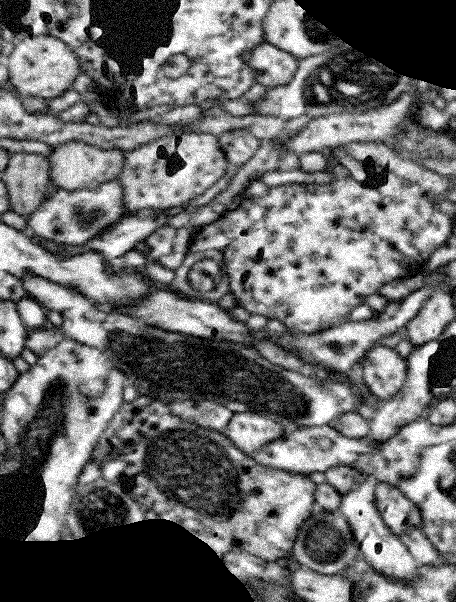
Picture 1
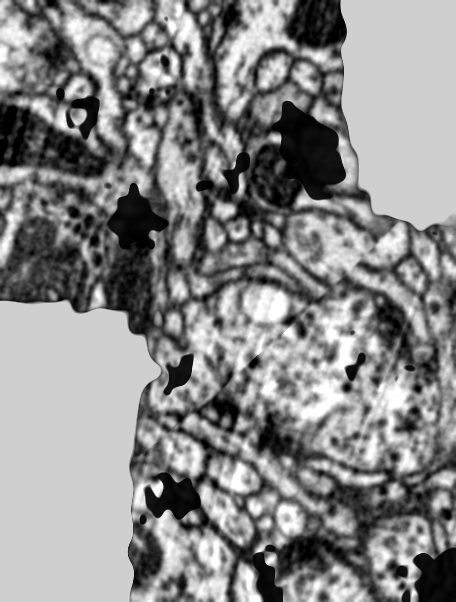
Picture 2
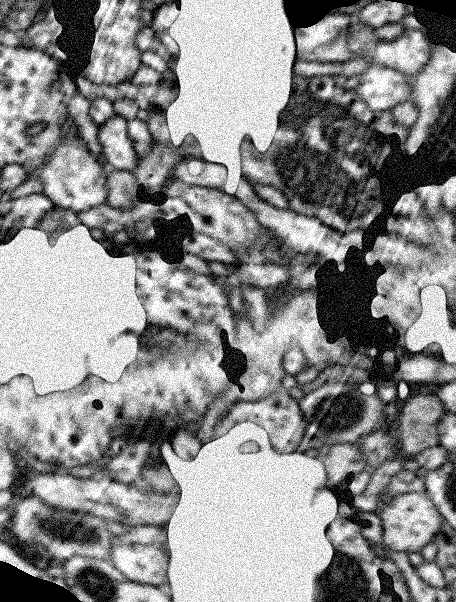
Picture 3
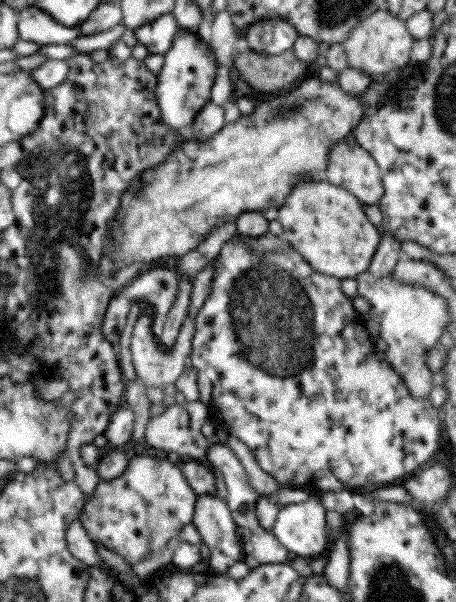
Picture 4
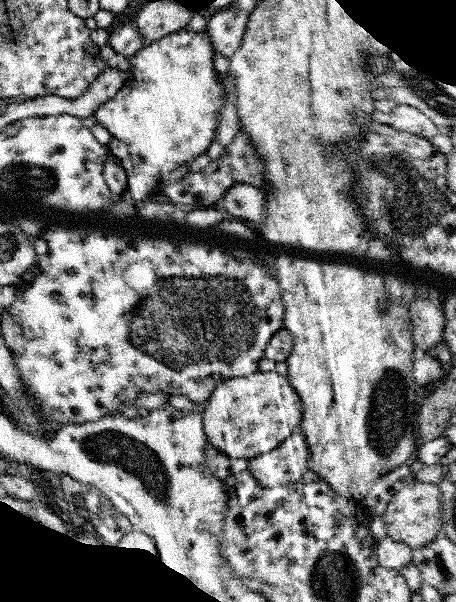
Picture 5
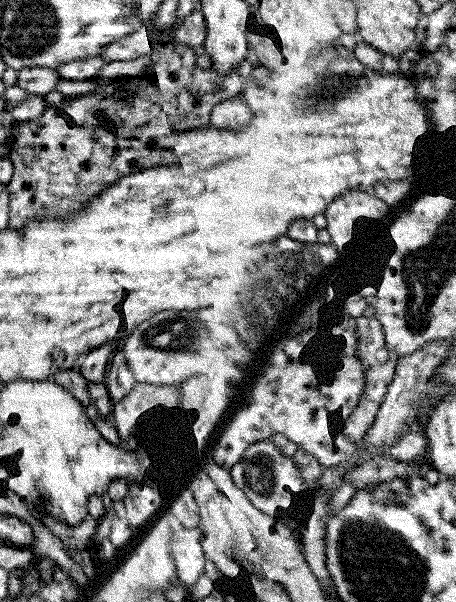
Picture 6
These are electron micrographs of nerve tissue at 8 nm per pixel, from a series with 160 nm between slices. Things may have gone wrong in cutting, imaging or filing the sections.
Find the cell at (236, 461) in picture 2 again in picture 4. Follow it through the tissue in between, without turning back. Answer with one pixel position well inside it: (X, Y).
(199, 477)

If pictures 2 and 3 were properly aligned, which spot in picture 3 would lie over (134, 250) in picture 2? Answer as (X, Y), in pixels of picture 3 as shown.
(302, 253)

